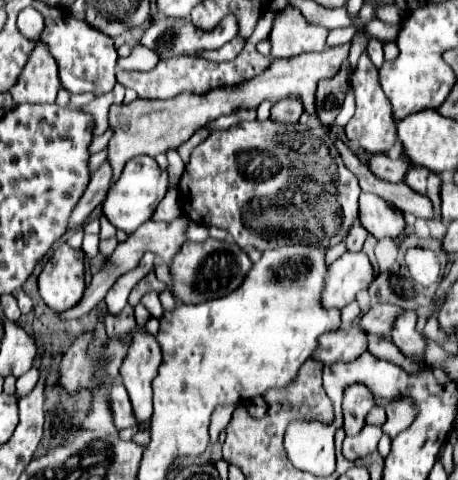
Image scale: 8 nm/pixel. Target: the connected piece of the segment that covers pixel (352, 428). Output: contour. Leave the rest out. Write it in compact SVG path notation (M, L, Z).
M351 385L345 391L345 401L343 401L343 415L345 415L345 433L347 435L357 435L363 425L365 417L373 407L373 395L365 385Z

